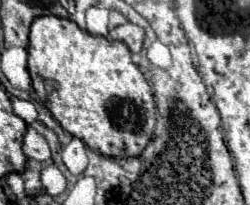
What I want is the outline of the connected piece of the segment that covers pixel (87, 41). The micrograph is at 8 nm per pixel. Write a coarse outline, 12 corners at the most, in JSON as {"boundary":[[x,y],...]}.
{"boundary":[[30,27],[52,117],[106,157],[154,137],[152,87],[120,41]]}

